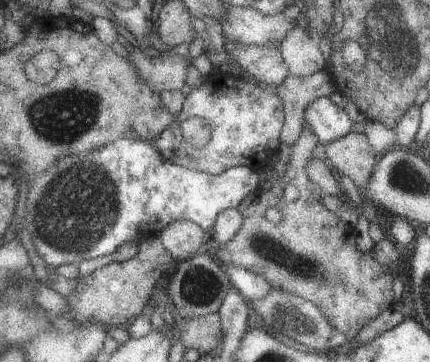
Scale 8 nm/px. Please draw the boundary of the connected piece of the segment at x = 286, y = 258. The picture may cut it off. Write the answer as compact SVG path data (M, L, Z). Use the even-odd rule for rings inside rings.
M304 126L301 135L289 148L290 157L287 169L282 177L278 177L267 189L256 187L235 206L240 213L241 225L236 234L226 244L220 245L214 253L214 258L225 267L226 264L242 267L243 269L262 275L274 289L280 289L304 300L310 301L330 321L335 332L342 332L350 340L356 336L360 328L381 315L386 309L395 305L391 289L392 272L387 266L378 264L372 258L371 250L357 252L355 250L357 232L353 226L342 222L338 216L324 207L320 197L324 192L313 186L308 180L306 168L309 161L317 155L319 145L317 138ZM292 184L297 187L298 196L292 201L281 197L282 186ZM274 206L279 209L279 223L271 223L264 217L266 208Z

